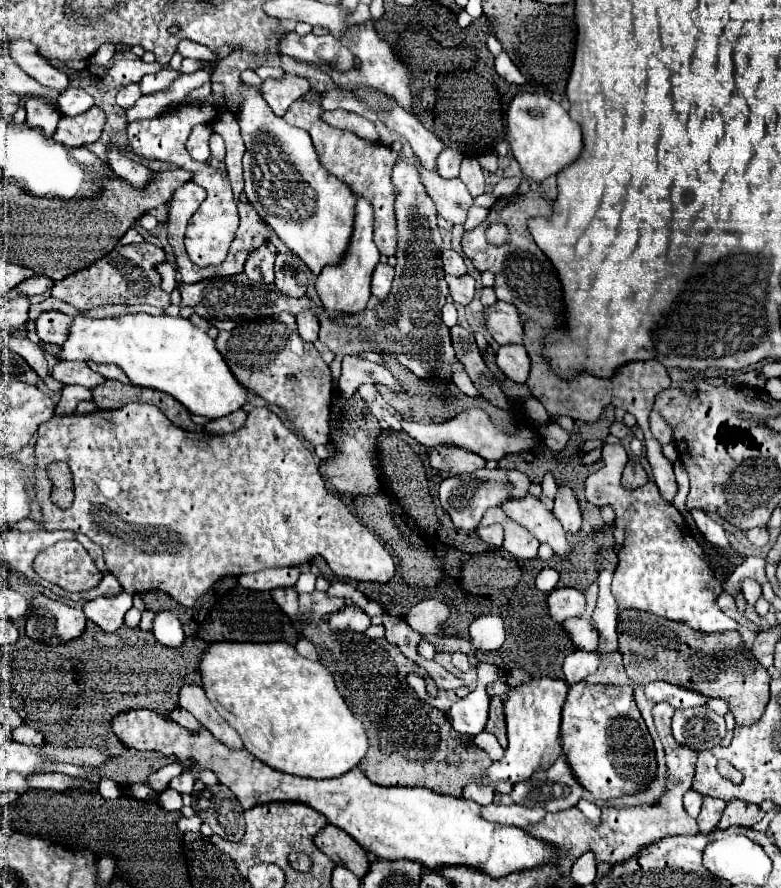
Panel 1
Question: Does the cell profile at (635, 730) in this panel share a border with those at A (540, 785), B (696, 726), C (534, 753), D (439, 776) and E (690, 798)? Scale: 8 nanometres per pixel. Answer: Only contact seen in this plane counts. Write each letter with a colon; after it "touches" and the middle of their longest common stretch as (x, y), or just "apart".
A: touches (573, 773)
B: apart
C: touches (560, 720)
D: apart
E: apart

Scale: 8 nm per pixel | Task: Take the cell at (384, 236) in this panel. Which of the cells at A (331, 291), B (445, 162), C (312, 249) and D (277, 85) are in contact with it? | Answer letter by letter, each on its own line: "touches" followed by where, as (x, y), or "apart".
A: touches (373, 222)
B: apart
C: touches (319, 155)
D: touches (289, 106)

